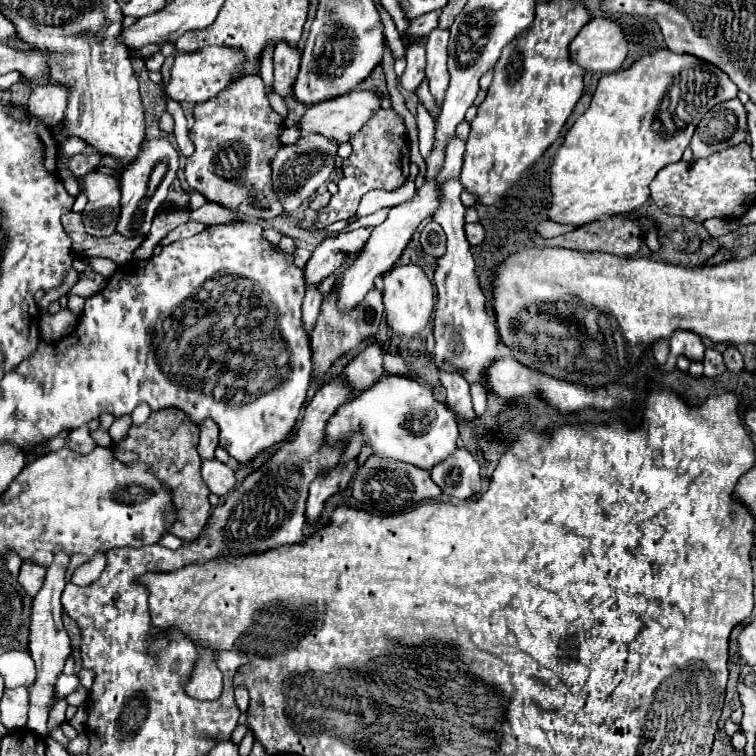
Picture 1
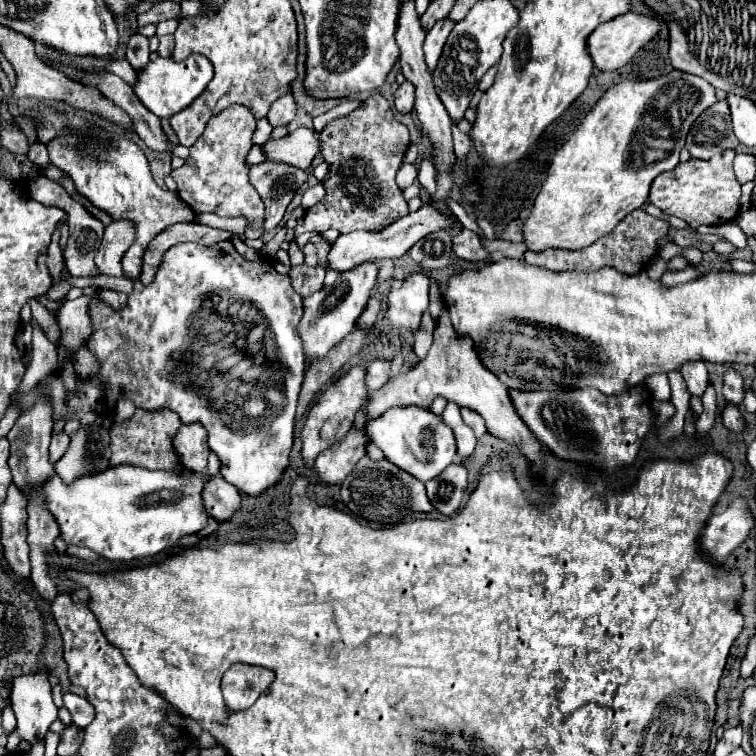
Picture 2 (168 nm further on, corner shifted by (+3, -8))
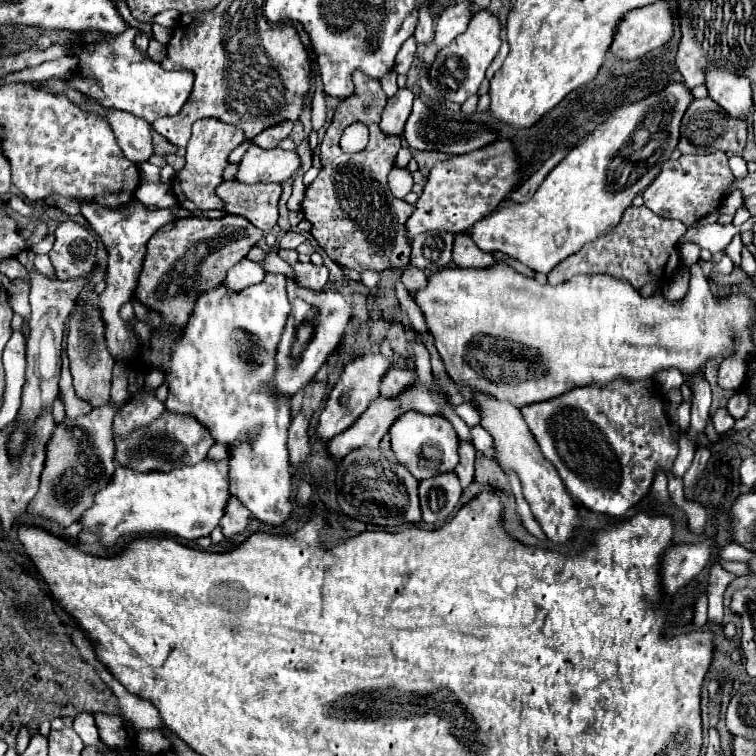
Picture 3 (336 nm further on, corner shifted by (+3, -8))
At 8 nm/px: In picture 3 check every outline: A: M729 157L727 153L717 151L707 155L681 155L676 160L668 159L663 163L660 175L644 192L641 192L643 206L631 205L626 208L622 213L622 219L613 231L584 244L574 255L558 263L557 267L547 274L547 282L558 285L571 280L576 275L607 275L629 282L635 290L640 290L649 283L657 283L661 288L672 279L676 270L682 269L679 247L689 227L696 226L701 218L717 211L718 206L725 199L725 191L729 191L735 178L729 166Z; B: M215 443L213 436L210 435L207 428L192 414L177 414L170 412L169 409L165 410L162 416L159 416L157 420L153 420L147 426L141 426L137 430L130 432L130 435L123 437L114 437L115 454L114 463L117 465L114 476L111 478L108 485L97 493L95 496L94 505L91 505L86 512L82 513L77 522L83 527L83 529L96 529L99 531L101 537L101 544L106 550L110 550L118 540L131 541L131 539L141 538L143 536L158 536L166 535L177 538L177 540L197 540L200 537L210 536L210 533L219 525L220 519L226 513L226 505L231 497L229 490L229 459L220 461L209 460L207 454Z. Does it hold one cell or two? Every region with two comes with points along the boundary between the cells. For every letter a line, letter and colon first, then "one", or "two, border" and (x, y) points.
A: two, border (643, 206), (645, 205), (662, 217), (680, 219), (688, 227)
B: two, border (207, 457), (195, 464), (173, 467), (168, 471), (136, 471), (121, 465), (117, 466)

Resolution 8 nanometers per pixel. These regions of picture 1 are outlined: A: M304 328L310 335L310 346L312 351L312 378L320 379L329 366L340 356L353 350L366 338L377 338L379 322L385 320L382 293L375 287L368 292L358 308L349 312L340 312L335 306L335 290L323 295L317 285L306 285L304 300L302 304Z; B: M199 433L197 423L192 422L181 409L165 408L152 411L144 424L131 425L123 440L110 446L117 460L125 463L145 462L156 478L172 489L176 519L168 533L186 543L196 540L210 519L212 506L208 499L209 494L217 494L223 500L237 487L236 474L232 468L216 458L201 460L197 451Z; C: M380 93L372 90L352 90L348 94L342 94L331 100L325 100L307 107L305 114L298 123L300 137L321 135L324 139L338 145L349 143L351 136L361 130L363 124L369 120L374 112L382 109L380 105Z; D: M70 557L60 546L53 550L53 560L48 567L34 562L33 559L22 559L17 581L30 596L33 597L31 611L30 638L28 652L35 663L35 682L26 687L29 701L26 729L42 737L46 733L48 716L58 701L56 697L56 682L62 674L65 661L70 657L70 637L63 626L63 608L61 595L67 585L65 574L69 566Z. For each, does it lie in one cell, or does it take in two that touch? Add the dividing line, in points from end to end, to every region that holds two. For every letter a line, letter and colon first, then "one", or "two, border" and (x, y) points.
A: two, border (325, 295), (313, 329), (309, 334)
B: two, border (202, 461), (200, 474), (210, 492)
C: one
D: two, border (46, 567), (40, 588), (33, 597)

